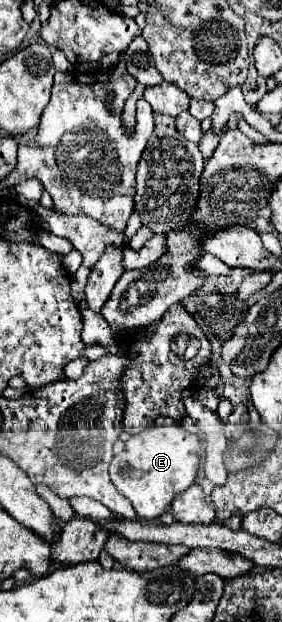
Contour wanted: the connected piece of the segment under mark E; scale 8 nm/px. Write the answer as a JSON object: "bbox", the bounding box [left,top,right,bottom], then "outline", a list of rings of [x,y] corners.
{"bbox":[110,419,202,521],"outline":[[[162,419],[156,427],[148,427],[130,437],[126,451],[116,455],[110,463],[110,479],[116,489],[132,501],[138,517],[152,521],[166,511],[174,495],[182,493],[196,481],[200,459],[202,439],[196,433],[188,433],[178,421]]]}

